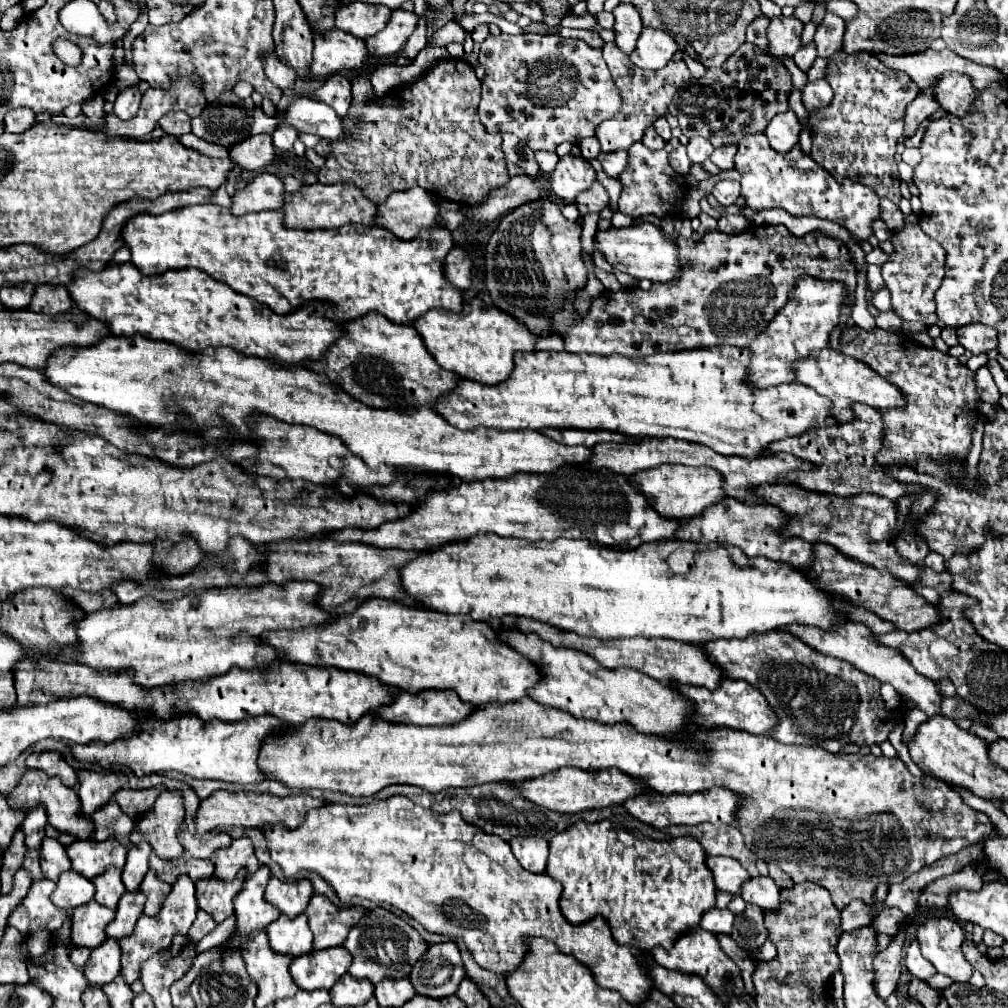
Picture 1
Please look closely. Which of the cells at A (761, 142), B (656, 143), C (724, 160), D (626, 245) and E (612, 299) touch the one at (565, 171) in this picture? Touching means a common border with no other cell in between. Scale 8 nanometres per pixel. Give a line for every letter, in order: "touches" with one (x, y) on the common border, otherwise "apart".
A: apart
B: apart
C: apart
D: apart
E: apart

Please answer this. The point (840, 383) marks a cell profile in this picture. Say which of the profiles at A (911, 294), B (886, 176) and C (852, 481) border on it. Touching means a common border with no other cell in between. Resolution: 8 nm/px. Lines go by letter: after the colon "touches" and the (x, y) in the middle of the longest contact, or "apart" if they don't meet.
A: apart
B: apart
C: touches (851, 410)

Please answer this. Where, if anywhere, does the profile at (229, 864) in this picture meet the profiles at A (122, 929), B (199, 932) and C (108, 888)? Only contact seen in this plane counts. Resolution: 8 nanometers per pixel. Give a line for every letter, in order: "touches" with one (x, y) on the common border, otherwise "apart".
A: apart
B: apart
C: apart

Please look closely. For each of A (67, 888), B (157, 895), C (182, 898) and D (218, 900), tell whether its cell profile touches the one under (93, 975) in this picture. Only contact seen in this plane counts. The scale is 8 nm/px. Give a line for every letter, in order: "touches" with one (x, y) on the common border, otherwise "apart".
A: apart
B: apart
C: touches (120, 957)
D: apart

